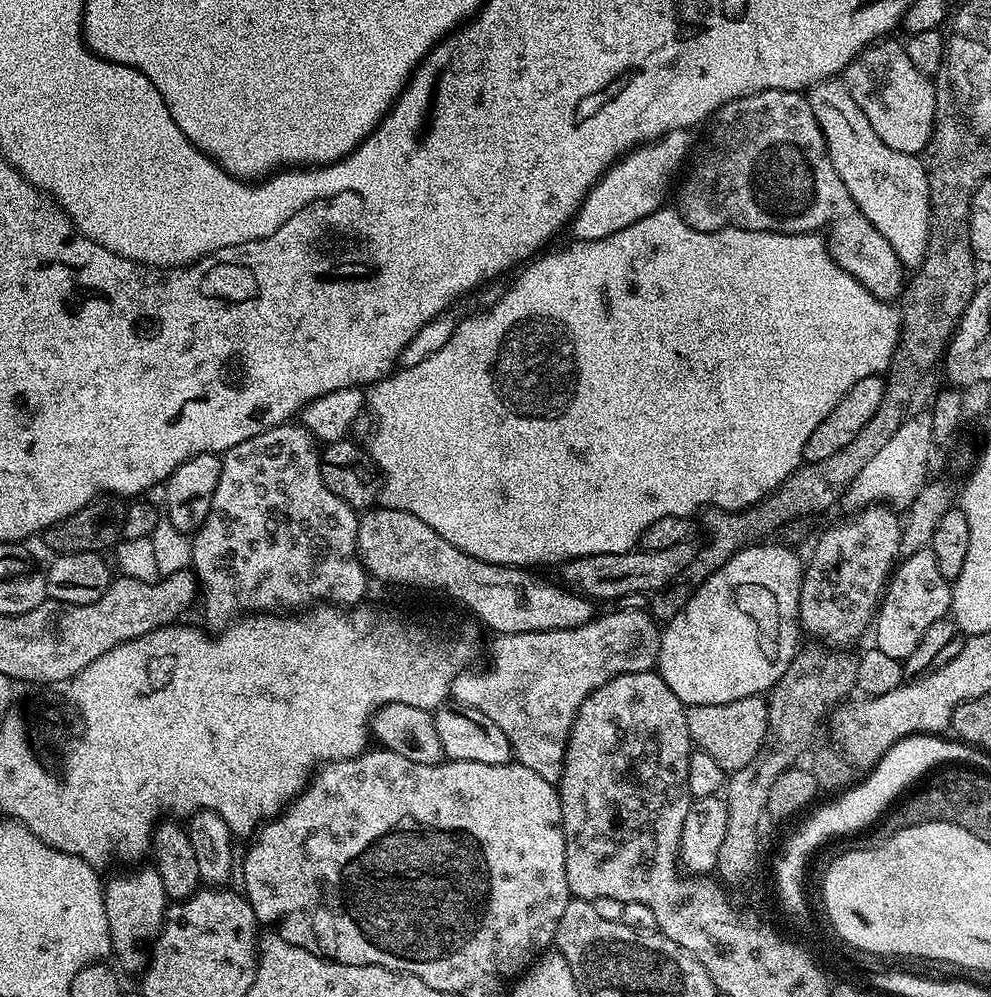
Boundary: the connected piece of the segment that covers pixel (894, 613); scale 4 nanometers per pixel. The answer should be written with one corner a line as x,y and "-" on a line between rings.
931,547
918,550
913,556
903,557
884,589
880,607
874,617
874,647
901,662
914,654
914,646
922,642
922,634
930,630
934,621
943,620
949,615
952,590
953,585
938,570
938,562

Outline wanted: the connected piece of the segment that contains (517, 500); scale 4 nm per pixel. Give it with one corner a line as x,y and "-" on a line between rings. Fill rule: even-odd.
665,206
665,207
662,207
662,208
659,208
659,210
658,210
658,211
656,211
656,212
655,212
655,213
654,213
654,214
650,214
650,215
649,215
649,216
647,216
647,217
646,217
646,218
642,218
642,219
641,219
641,220
639,220
639,221
638,221
638,222
634,222
634,223
633,223
633,224
631,224
631,225
630,225
630,226
626,226
626,230
618,230
618,234
610,234
610,235
609,235
609,236
607,236
607,237
606,237
606,238
598,238
598,239
597,239
597,240
576,240
576,241
575,241
575,242
572,242
572,245
570,245
570,246
569,246
569,248
566,248
566,249
564,249
564,250
563,250
563,251
562,251
562,252
558,252
558,253
556,253
556,254
552,254
552,255
550,255
550,256
544,256
544,257
543,257
543,256
544,256
544,255
541,255
541,256
540,256
540,257
539,257
539,258
536,258
536,259
533,259
533,260
532,260
532,261
531,261
531,263
529,263
529,264
528,264
528,265
527,265
527,267
525,267
525,268
524,268
524,269
523,269
523,271
524,271
524,270
525,270
525,272
524,272
524,273
522,273
522,274
521,274
521,276
520,276
520,277
518,277
518,278
517,278
517,280
516,280
516,281
514,281
514,282
513,282
513,284
512,284
512,285
510,285
510,286
509,286
509,288
508,288
508,289
506,289
506,290
505,290
505,292
504,292
504,297
502,297
502,298
501,298
501,300
500,300
500,301
498,301
498,302
497,302
497,304
496,304
496,305
494,305
494,306
493,306
493,308
492,308
492,309
490,309
490,310
489,310
489,312
480,312
480,313
478,313
478,314
477,314
477,316
468,316
468,317
466,317
466,318
465,318
465,320
463,320
463,319
461,319
461,320
460,320
460,321
459,321
459,323
457,323
457,325
456,325
456,329
454,329
454,331
452,331
452,333
451,333
451,334
450,334
450,338
449,338
449,339
448,339
448,341
447,341
447,342
446,342
446,346
442,346
442,350
434,350
434,354
430,354
430,358
426,358
426,359
425,359
425,360
423,360
423,361
422,361
422,362
418,362
418,366
410,366
410,367
409,367
409,368
406,368
406,367
401,367
401,368
400,368
400,369
399,369
399,370
396,370
396,371
393,371
393,372
392,372
392,373
391,373
391,374
389,374
389,375
387,375
387,376
385,376
385,377
384,377
384,379
383,379
383,380
378,380
378,381
376,381
376,383
375,383
375,384
373,384
373,385
371,385
371,388
370,388
370,391
369,391
369,392
368,392
368,393
367,393
367,396
366,396
366,400
367,400
367,403
368,403
368,404
369,404
369,405
371,405
371,408
372,408
372,404
376,404
376,405
374,405
374,406
373,406
373,408
372,408
372,412
373,412
373,414
374,414
374,415
376,415
376,437
374,437
374,438
373,438
373,440
372,440
372,448
371,448
371,447
370,447
370,455
371,455
371,457
372,457
372,459
373,459
373,460
375,460
375,461
376,461
376,465
378,465
378,467
379,467
379,468
380,468
380,470
381,470
381,473
382,473
382,475
383,475
383,477
384,477
384,490
383,490
383,493
382,493
382,504
383,504
383,507
386,507
386,508
393,508
393,509
394,509
394,510
402,510
402,511
403,511
403,512
409,512
409,513
410,513
410,514
414,514
414,518
424,518
424,521
425,521
425,522
426,522
426,526
430,526
430,530
434,530
434,531
435,531
435,532
437,532
437,533
438,533
438,534
442,534
442,538
446,538
446,542
450,542
450,543
451,543
451,544
453,544
453,545
454,545
454,546
458,546
458,550
462,550
462,551
463,551
463,552
465,552
465,553
466,553
466,554
470,554
470,555
471,555
471,556
473,556
473,557
474,557
474,558
478,558
478,559
479,559
479,560
481,560
481,561
482,561
482,562
490,562
490,563
491,563
491,564
506,564
506,565
509,565
509,566
532,566
532,565
528,565
528,564
555,564
555,566
560,566
560,565
562,565
562,564
564,564
564,562
565,562
565,561
568,561
568,560
574,560
574,559
578,559
578,558
582,558
582,557
583,557
583,556
594,556
594,555
602,555
602,554
622,554
622,553
623,553
623,552
631,552
631,551
633,551
633,549
635,549
635,548
636,548
636,547
637,547
637,545
639,545
639,543
640,543
640,535
641,535
641,534
642,534
642,533
644,533
644,531
645,531
645,530
646,530
646,526
650,526
650,525
651,525
651,524
653,524
653,523
654,523
654,522
658,522
658,518
666,518
666,517
667,517
667,516
686,516
686,517
691,517
691,516
692,516
692,515
693,515
693,514
696,514
696,513
699,513
699,512
700,512
700,511
701,511
701,510
703,510
703,509
705,509
705,508
707,508
707,507
709,507
709,506
711,506
711,507
714,507
714,508
726,508
726,509
729,509
729,510
747,510
747,509
749,509
749,508
751,508
751,507
752,507
752,505
754,505
754,504
758,504
758,503
760,503
760,501
761,501
761,500
763,500
763,499
764,499
764,497
765,497
765,496
767,496
767,495
768,495
768,493
769,493
769,492
774,492
774,491
776,491
776,489
777,489
777,488
779,488
779,486
780,486
780,483
781,483
781,482
783,482
783,481
784,481
784,479
785,479
785,478
787,478
787,477
788,477
788,476
789,476
789,474
790,474
790,473
791,473
791,472
794,472
794,471
796,471
796,469
797,469
797,468
799,468
799,467
800,467
800,465
801,465
801,463
802,463
802,461
803,461
803,460
804,460
804,447
805,447
805,446
806,446
806,438
810,438
810,434
814,434
814,426
818,426
818,422
822,422
822,418
826,418
826,414
830,414
830,410
834,410
834,406
838,406
838,402
839,402
839,401
840,401
840,400
841,400
841,398
842,398
842,397
844,397
844,395
845,395
845,394
846,394
846,393
847,393
847,392
848,392
848,391
849,391
849,390
851,390
851,388
852,388
852,387
853,387
853,386
854,386
854,382
862,382
862,378
866,378
866,377
867,377
867,376
878,376
878,375
881,375
881,374
884,374
884,373
887,373
887,370
888,370
888,366
889,366
889,364
891,364
891,363
892,363
892,356
893,356
893,355
894,355
894,353
896,353
896,343
898,343
898,342
899,342
899,341
900,341
900,329
901,329
901,327
900,327
900,314
899,314
899,311
897,311
897,309
896,309
896,308
895,308
895,307
893,307
893,308
891,308
891,306
890,306
890,305
888,305
888,304
884,304
884,303
888,303
888,302
885,302
885,301
884,301
884,300
883,300
883,299
881,299
881,297
878,297
878,296
875,296
875,295
874,295
874,294
872,294
872,293
870,293
870,292
868,292
868,291
867,291
867,289
865,289
865,288
864,288
864,287
863,287
863,286
861,286
861,285
860,285
860,283
858,283
858,282
857,282
857,281
856,281
856,279
854,279
854,277
852,277
852,276
851,276
851,275
850,275
850,274
846,274
846,270
842,270
842,269
841,269
841,268
839,268
839,267
838,267
838,265
837,265
837,264
835,264
835,263
834,263
834,262
833,262
833,261
832,261
832,255
831,255
831,254
829,254
829,253
828,253
828,245
827,245
827,243
825,243
825,241
824,241
824,240
823,240
823,239
821,239
821,237
820,237
820,236
819,236
819,235
816,235
816,234
813,234
813,233
811,233
811,232
799,232
799,233
798,233
798,234
786,234
786,233
785,233
785,232
751,232
751,231
750,231
750,230
746,230
746,229
745,229
745,228
723,228
723,229
722,229
722,230
718,230
718,231
717,231
717,232
699,232
699,231
698,231
698,230
694,230
694,229
693,229
693,228
692,228
692,227
691,227
691,226
690,226
690,225
688,225
688,223
686,223
686,221
685,221
685,220
683,220
683,218
681,218
681,216
680,216
680,214
679,214
679,211
677,211
677,209
676,209
676,208
675,208
675,207
672,207
672,208
671,208
671,206

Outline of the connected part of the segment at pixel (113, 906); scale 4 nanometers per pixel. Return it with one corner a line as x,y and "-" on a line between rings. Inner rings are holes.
152,866
140,868
137,872
124,872
104,884
104,905
112,952
124,963
126,971
139,973
145,967
146,945
160,931
169,903
168,895
162,890
162,878
158,878
156,869

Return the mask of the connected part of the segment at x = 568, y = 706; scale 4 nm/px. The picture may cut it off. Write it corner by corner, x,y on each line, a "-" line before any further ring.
624,608
621,612
597,615
577,628
497,635
492,644
492,665
481,672
461,672
452,683
451,699
465,709
486,714
486,718
490,718
490,722
494,722
494,726
506,734
515,763
534,770
534,774
542,778
559,781
564,763
564,747
568,744
576,711
585,707
584,699
595,688
602,687
611,676
620,676
623,672
648,672
657,667
662,628
647,611
644,612
636,608

